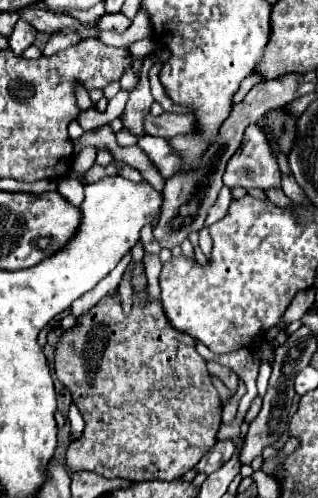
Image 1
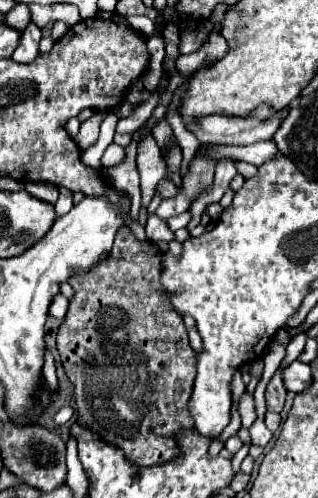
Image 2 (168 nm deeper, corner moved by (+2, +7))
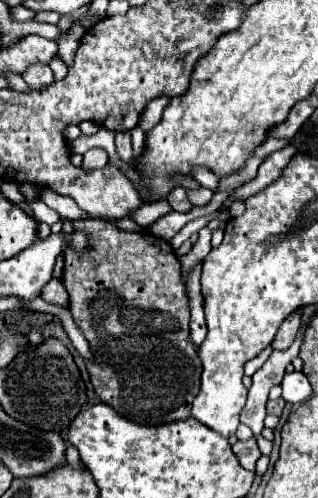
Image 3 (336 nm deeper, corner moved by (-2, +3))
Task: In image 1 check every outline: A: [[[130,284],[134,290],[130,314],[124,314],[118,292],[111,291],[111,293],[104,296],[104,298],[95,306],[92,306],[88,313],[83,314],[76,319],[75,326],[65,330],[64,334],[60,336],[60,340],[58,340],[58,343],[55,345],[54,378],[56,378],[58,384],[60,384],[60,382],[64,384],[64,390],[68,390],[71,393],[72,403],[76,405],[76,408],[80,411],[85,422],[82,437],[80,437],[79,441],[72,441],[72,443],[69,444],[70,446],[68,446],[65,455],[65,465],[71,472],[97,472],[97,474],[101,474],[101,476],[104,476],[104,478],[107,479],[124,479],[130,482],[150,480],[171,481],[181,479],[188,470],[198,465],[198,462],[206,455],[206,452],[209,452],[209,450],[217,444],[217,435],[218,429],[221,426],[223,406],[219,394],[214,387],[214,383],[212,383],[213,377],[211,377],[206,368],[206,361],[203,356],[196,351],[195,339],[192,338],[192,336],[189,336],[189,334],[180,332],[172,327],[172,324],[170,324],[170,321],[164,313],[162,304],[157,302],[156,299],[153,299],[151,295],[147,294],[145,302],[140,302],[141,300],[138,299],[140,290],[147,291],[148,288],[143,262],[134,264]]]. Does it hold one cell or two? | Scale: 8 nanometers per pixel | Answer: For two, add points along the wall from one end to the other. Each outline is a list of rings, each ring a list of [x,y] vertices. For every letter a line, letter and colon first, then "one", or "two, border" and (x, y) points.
A: one

